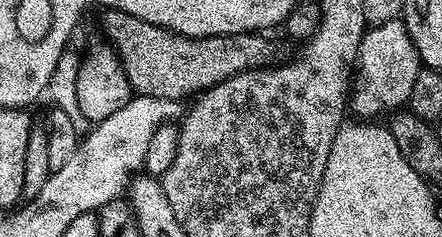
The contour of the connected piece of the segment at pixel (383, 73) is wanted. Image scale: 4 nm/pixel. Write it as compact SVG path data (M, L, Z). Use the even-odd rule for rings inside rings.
M401 19L389 20L383 24L375 24L373 26L367 27L366 33L362 36L362 41L360 42L360 50L358 51L358 63L356 65L356 87L352 92L352 112L355 112L355 117L358 118L382 118L382 116L387 112L387 114L393 113L395 110L401 109L403 105L407 103L412 94L412 85L416 82L416 74L423 68L423 63L421 58L418 56L418 51L416 46L412 42L412 38L408 34L405 23Z

